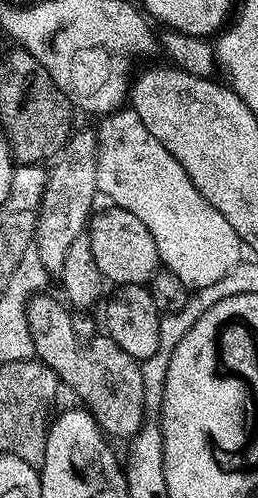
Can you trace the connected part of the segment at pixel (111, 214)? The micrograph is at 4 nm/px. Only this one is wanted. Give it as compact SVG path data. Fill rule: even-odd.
M106 208L100 213L98 210L90 218L85 230L86 239L93 247L93 259L97 259L97 267L101 267L104 277L116 286L146 286L161 265L157 243L149 227L145 227L145 223L141 223L141 219L137 219L137 215L128 209Z

